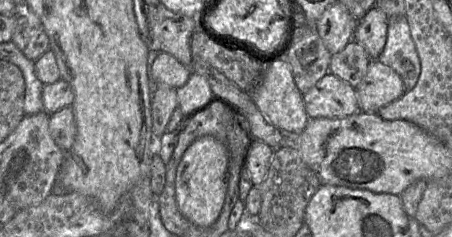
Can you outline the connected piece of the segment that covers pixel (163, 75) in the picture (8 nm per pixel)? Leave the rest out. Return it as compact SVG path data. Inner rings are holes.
M160 52L155 57L150 68L150 79L154 85L166 85L174 89L185 85L190 75L190 68L165 52Z

